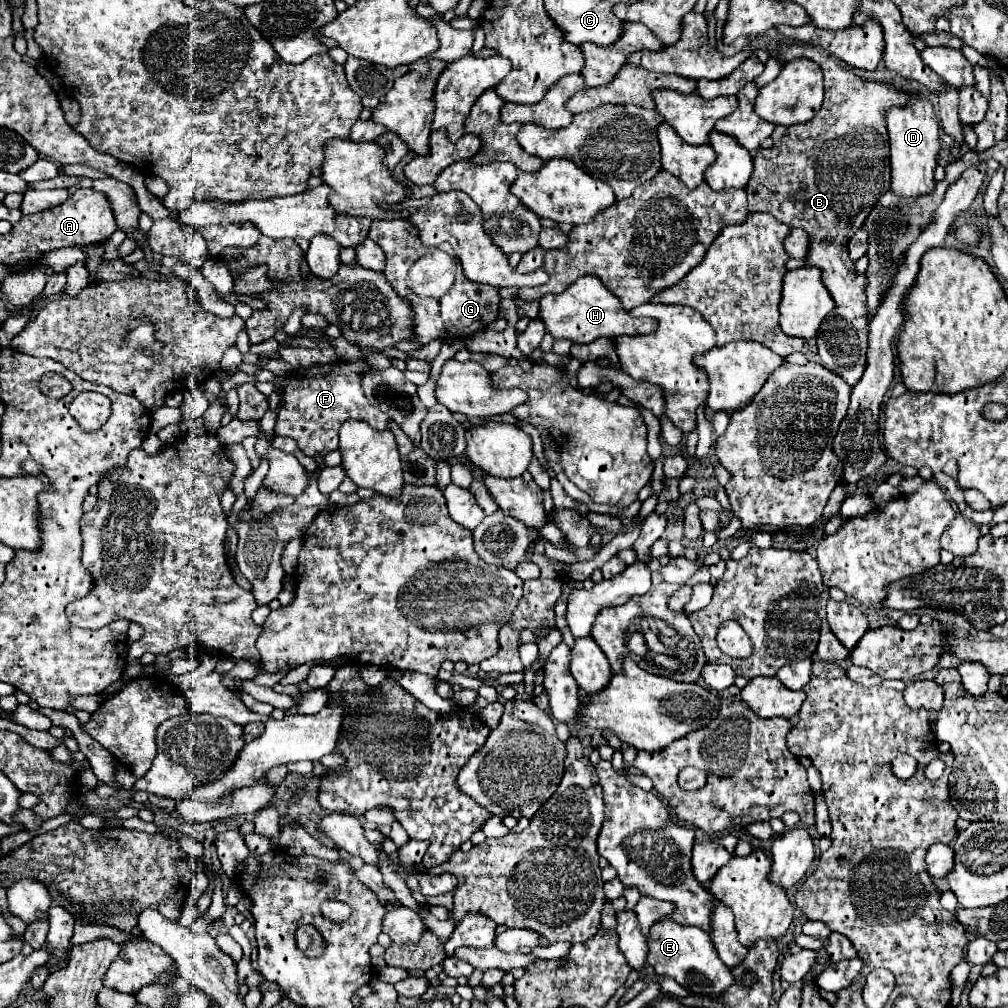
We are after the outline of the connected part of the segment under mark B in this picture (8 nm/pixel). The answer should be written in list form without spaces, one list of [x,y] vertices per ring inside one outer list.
[[[781,43],[787,61],[807,57],[815,61],[825,75],[825,99],[821,111],[807,123],[787,127],[787,133],[771,149],[759,149],[753,155],[753,173],[749,179],[749,213],[771,213],[789,227],[801,227],[809,235],[809,253],[805,265],[821,269],[821,281],[835,301],[833,313],[825,317],[817,333],[821,365],[855,385],[865,371],[867,353],[867,307],[865,275],[857,275],[847,253],[847,241],[863,225],[877,197],[891,187],[889,175],[889,137],[883,113],[893,105],[905,105],[905,93],[885,83],[865,81],[851,69],[837,63],[837,57],[799,43]]]

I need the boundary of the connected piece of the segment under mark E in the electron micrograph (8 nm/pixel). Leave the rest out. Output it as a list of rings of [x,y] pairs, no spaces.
[[[663,919],[651,927],[647,943],[649,943],[647,963],[655,969],[655,973],[675,979],[693,995],[701,993],[697,995],[699,999],[719,999],[721,993],[729,989],[735,981],[727,965],[719,959],[709,933],[705,933],[703,929],[683,927],[675,925],[671,919]]]

